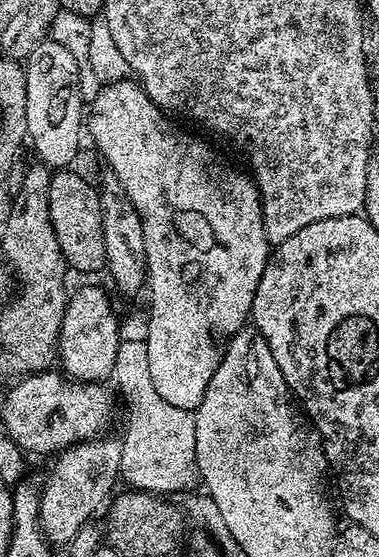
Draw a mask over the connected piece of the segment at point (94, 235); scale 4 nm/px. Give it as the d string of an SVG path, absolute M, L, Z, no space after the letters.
M59 170L52 175L47 194L49 196L49 222L53 222L53 234L57 236L57 246L65 258L68 269L79 272L100 272L107 267L105 258L105 230L103 229L103 211L99 201L99 192L87 180L82 180L75 170Z

